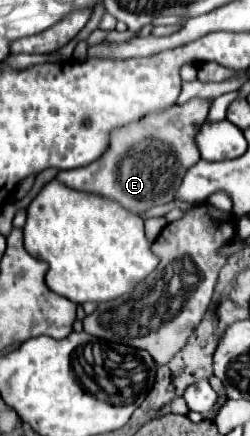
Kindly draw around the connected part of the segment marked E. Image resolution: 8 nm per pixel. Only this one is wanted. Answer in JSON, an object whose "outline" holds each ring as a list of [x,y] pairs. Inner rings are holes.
{"outline":[[[193,98],[183,106],[171,106],[171,110],[147,114],[143,134],[141,134],[141,130],[137,132],[137,124],[129,124],[121,130],[113,130],[109,150],[97,162],[93,162],[93,166],[83,166],[81,170],[59,172],[57,180],[67,184],[69,188],[75,188],[75,190],[81,190],[81,192],[95,192],[99,196],[115,200],[135,214],[141,214],[143,210],[149,210],[149,208],[159,206],[159,204],[167,204],[167,202],[173,200],[173,194],[177,192],[177,186],[181,186],[183,176],[189,170],[189,166],[197,164],[199,158],[201,158],[199,150],[195,146],[195,134],[197,134],[201,122],[205,122],[209,106],[211,106],[211,100]]]}

